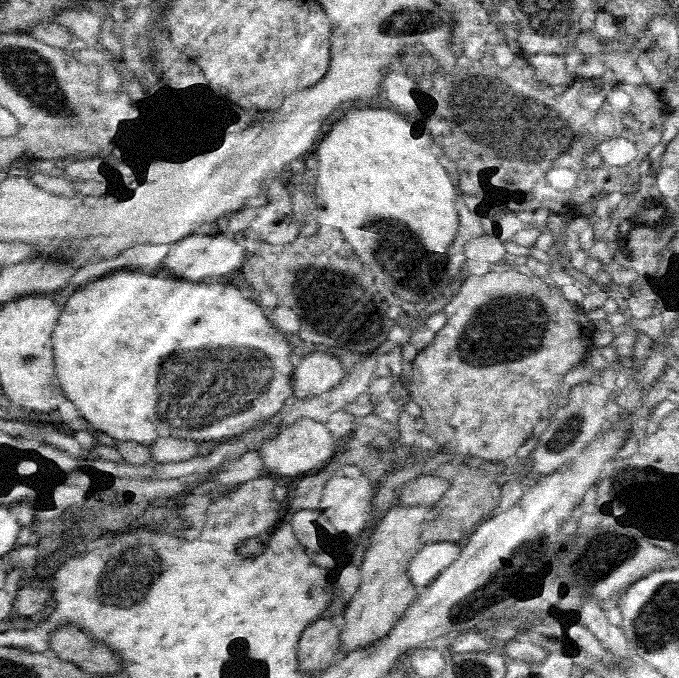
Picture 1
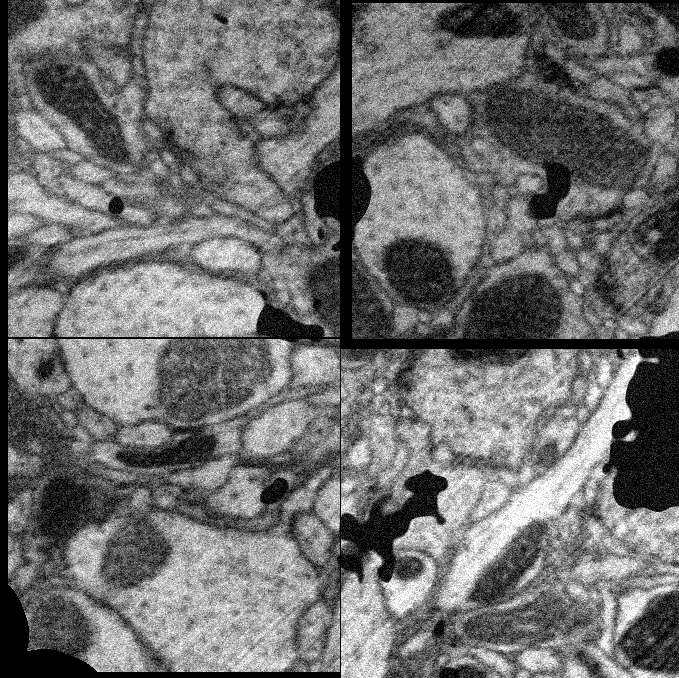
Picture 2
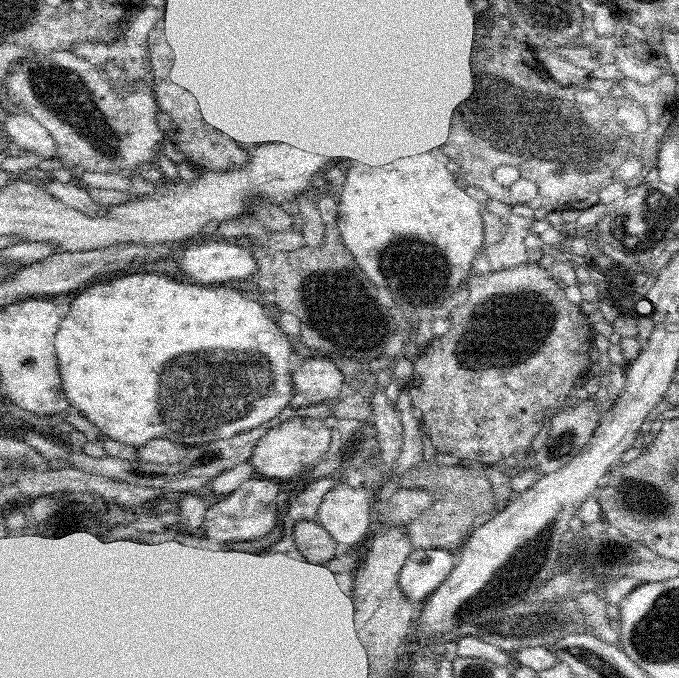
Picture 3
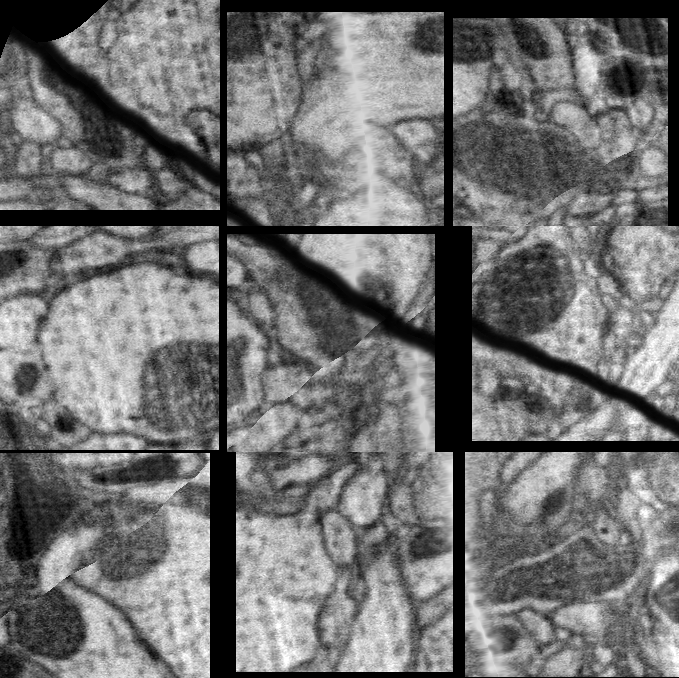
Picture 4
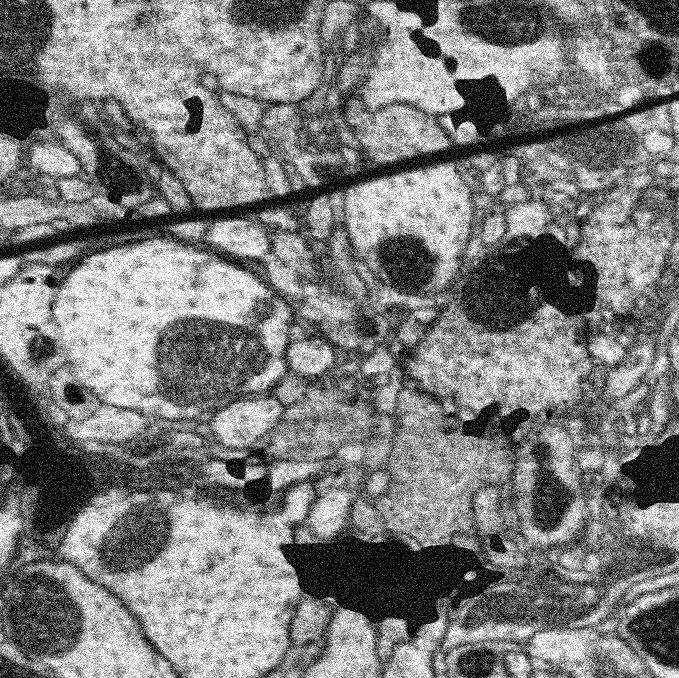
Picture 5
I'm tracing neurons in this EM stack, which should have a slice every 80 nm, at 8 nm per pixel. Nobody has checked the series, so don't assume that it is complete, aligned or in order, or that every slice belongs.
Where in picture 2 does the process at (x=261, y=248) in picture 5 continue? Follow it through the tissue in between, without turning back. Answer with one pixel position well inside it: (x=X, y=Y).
(x=216, y=254)

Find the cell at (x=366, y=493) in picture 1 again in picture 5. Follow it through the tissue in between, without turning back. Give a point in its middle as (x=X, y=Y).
(x=330, y=516)

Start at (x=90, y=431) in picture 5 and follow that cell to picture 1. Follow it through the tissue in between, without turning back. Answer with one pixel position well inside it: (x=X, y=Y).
(x=171, y=450)

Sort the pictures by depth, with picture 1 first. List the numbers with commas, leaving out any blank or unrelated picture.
1, 3, 2, 4, 5

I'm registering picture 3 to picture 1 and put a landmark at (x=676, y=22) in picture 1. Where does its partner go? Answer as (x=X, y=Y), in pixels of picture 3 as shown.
(x=677, y=17)

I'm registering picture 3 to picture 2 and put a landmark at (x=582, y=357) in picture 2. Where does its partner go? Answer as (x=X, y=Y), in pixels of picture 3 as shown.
(x=592, y=355)

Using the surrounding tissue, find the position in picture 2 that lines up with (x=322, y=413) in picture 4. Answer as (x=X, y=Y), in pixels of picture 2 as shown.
(x=324, y=414)

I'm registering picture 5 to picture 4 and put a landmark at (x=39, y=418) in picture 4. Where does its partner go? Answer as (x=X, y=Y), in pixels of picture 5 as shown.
(x=51, y=395)

